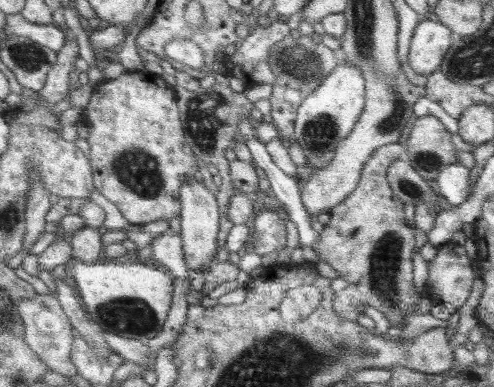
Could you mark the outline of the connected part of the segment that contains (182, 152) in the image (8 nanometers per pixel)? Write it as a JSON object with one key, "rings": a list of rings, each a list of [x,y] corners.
{"rings":[[[144,70],[126,71],[116,79],[103,80],[94,86],[83,123],[89,128],[86,141],[90,145],[89,157],[94,169],[94,184],[132,224],[171,220],[180,213],[180,191],[188,180],[198,176],[198,163],[184,141],[174,91],[164,83],[167,77]]]}

